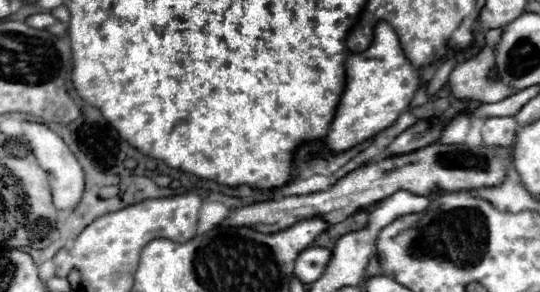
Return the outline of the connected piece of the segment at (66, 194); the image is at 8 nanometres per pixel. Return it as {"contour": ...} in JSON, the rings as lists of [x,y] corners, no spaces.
{"contour":[[[24,122],[22,128],[24,128],[24,138],[28,140],[34,158],[38,160],[42,170],[48,174],[56,208],[60,208],[60,210],[62,208],[74,208],[78,204],[78,200],[82,198],[82,192],[84,192],[84,172],[80,168],[76,156],[70,152],[70,148],[64,144],[64,140],[56,132],[52,132],[46,124]]]}

